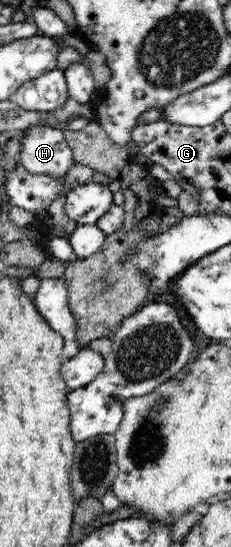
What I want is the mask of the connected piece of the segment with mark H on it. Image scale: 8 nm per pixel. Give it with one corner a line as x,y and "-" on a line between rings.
34,125
23,131
21,138
21,152
19,152
20,164
31,174
46,174
51,179
57,179
65,183
69,168
75,163
73,160
73,151
67,145
63,127
53,129
49,126

